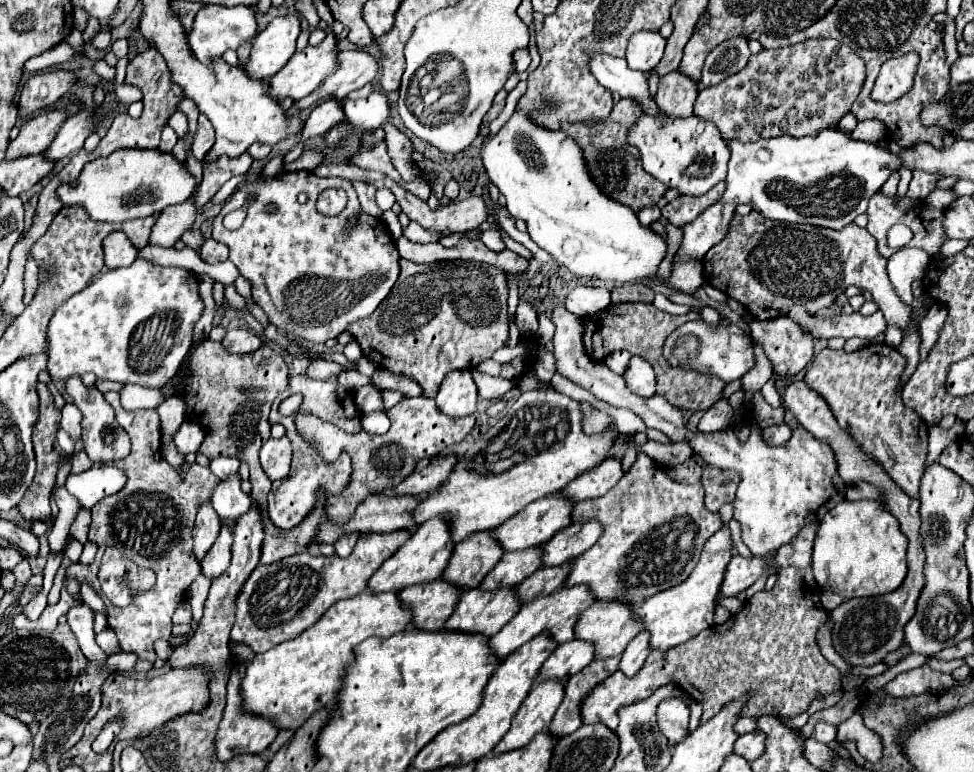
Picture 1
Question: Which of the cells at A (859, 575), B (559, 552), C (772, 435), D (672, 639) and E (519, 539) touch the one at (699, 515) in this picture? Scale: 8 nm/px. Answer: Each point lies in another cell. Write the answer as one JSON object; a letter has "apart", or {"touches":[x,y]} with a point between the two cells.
{"A":"apart","B":{"touches":[595,541]},"C":"apart","D":{"touches":[688,576]},"E":{"touches":[570,514]}}

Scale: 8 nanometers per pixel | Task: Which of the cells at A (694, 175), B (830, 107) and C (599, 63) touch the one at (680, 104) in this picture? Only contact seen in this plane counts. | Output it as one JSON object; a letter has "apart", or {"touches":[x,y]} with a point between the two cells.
{"A":{"touches":[675,116]},"B":{"touches":[695,101]},"C":{"touches":[656,104]}}

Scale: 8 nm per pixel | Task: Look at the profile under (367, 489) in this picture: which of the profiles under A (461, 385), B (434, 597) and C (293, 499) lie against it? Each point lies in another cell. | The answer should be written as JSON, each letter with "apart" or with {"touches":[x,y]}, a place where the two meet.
{"A":{"touches":[448,414]},"B":"apart","C":{"touches":[347,481]}}

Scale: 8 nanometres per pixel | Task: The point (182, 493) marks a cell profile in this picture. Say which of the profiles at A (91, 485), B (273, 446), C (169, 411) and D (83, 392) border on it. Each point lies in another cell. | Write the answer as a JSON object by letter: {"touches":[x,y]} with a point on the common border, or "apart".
{"A":{"touches":[118,490]},"B":"apart","C":{"touches":[159,424]},"D":{"touches":[121,426]}}

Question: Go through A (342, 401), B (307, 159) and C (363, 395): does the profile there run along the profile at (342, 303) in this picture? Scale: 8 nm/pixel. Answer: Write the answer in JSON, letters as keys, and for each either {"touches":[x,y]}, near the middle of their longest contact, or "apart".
{"A":"apart","B":{"touches":[296,170]},"C":"apart"}

